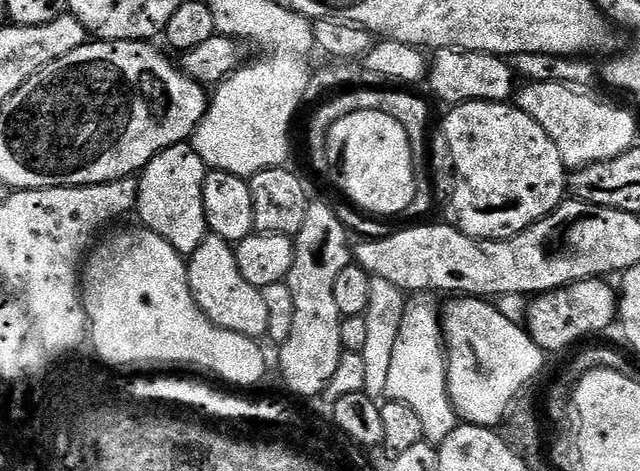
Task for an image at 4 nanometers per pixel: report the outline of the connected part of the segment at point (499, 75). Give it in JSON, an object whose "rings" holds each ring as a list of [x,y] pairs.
{"rings":[[[469,49],[435,50],[426,81],[432,84],[433,91],[442,100],[448,101],[449,106],[460,105],[464,101],[507,102],[518,88],[518,77],[505,58]]]}

